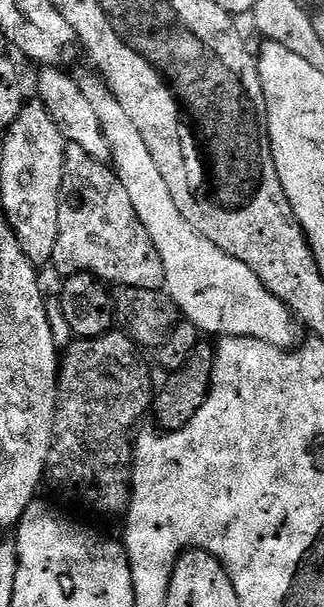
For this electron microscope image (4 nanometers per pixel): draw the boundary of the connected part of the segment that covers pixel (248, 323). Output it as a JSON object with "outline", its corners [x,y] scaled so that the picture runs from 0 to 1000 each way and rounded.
{"outline":[[[299,125],[256,129],[247,133],[265,163],[290,176],[302,189],[302,203],[315,206],[315,222],[327,222],[327,236],[340,236],[340,267],[358,293],[389,308],[401,321],[401,334],[414,334],[414,348],[426,361],[438,361],[438,374],[463,387],[506,442],[506,476],[515,486],[556,509],[559,524],[583,529],[620,550],[657,549],[657,557],[769,555],[809,565],[827,565],[858,575],[898,577],[917,567],[917,530],[901,516],[824,473],[735,427],[698,420],[648,394],[636,394],[562,356],[562,348],[537,336],[512,300],[475,269],[475,255],[463,255],[463,242],[438,231],[438,221],[401,189],[364,170],[364,163],[333,148],[330,140]]]}

